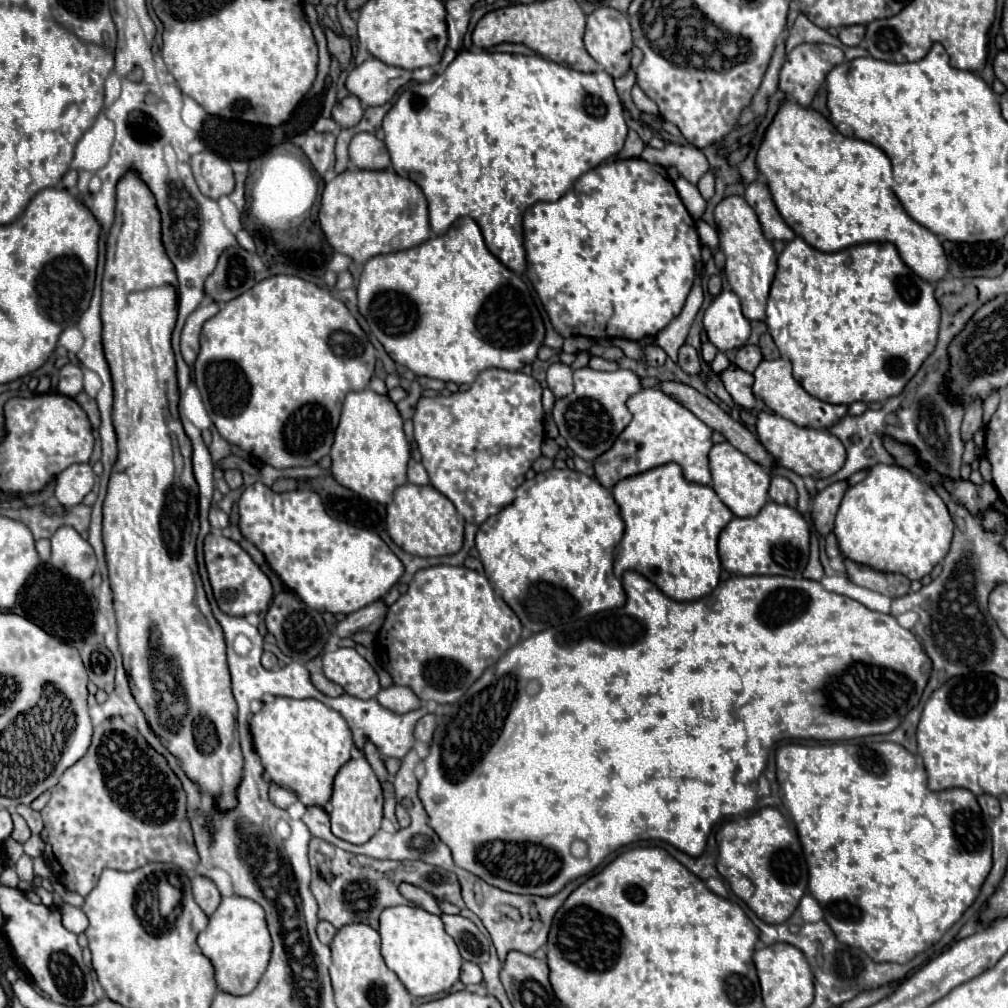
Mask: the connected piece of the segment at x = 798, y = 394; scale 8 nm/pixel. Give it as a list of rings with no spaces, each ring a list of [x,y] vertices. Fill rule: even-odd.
[[[773,359],[773,361],[761,361],[755,369],[755,385],[753,393],[755,397],[763,399],[771,411],[777,415],[793,421],[799,427],[811,427],[811,429],[831,429],[837,421],[841,421],[847,415],[847,405],[831,405],[825,401],[819,401],[811,397],[793,377],[791,373],[791,361],[789,359]]]

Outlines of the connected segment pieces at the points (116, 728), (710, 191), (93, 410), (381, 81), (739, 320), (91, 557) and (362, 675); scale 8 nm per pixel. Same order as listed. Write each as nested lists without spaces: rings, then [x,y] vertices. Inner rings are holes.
[[[121,717],[107,719],[95,727],[89,751],[61,775],[59,783],[51,789],[51,799],[41,811],[41,817],[45,823],[41,831],[45,843],[43,857],[65,889],[79,895],[87,895],[107,867],[129,873],[147,863],[173,863],[183,871],[199,865],[179,779],[171,773],[167,761],[143,741],[141,733]]]
[[[708,171],[698,182],[697,188],[702,197],[708,201],[715,192],[715,177],[712,171]]]
[[[81,391],[77,397],[75,397],[75,401],[85,409],[85,413],[89,415],[89,421],[91,421],[91,425],[93,425],[93,429],[97,431],[99,429],[99,423],[101,423],[101,417],[99,417],[99,409],[97,409],[97,401],[95,399],[91,399],[85,391]]]
[[[367,59],[353,67],[345,79],[345,87],[363,105],[377,107],[393,99],[399,87],[411,79],[411,71],[385,65],[379,59]]]
[[[721,291],[707,307],[703,317],[705,333],[719,351],[741,349],[751,333],[749,321],[741,313],[739,297],[733,291]]]
[[[59,527],[51,537],[51,563],[79,581],[85,581],[93,575],[97,559],[89,541],[85,541],[73,527]]]
[[[339,647],[337,651],[325,651],[323,675],[329,681],[341,685],[345,693],[359,699],[373,699],[381,691],[377,673],[353,647]]]

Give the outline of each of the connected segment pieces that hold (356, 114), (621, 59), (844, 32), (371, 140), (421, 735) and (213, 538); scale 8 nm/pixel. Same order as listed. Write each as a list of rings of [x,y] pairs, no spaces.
[[[347,95],[345,99],[341,99],[341,101],[333,107],[333,115],[331,115],[331,117],[335,119],[335,123],[337,123],[339,127],[347,129],[347,127],[353,127],[353,125],[357,125],[357,123],[361,121],[361,117],[363,117],[363,107],[359,105],[359,101],[355,101],[355,97]]]
[[[599,7],[587,15],[585,49],[611,77],[617,79],[629,71],[631,47],[631,25],[625,13]]]
[[[849,25],[849,27],[843,27],[839,31],[839,39],[847,47],[857,47],[863,37],[865,37],[865,27],[863,25]]]
[[[357,133],[349,145],[349,157],[359,169],[381,171],[391,165],[387,147],[373,133]]]
[[[427,713],[425,717],[421,717],[421,719],[417,721],[417,727],[415,727],[415,739],[431,741],[433,731],[435,731],[435,715],[433,715],[433,713]]]
[[[213,529],[207,537],[205,537],[205,567],[209,573],[209,583],[213,589],[213,597],[219,605],[219,609],[225,615],[231,617],[245,617],[249,613],[265,613],[271,597],[273,597],[273,589],[271,589],[271,581],[269,577],[255,565],[255,561],[251,559],[249,553],[245,553],[235,541],[227,539],[221,535],[221,531]]]

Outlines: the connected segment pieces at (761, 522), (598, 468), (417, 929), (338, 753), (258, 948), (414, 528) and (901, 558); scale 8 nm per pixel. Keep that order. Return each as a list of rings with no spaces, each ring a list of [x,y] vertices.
[[[769,501],[759,515],[729,521],[719,535],[719,559],[723,569],[735,575],[803,577],[809,559],[809,525],[797,509]]]
[[[657,387],[635,393],[627,401],[627,409],[633,415],[631,423],[617,437],[617,441],[611,445],[611,449],[607,449],[603,455],[599,455],[593,461],[595,479],[605,489],[613,489],[613,485],[619,483],[621,479],[639,475],[643,471],[649,471],[653,467],[659,467],[659,465],[665,465],[671,461],[683,469],[683,475],[687,481],[699,483],[699,485],[711,483],[707,455],[713,447],[713,443],[711,443],[713,429],[709,429],[689,409],[685,409],[679,401],[665,395]]]
[[[397,905],[381,913],[381,955],[385,965],[399,977],[413,997],[431,997],[447,993],[459,981],[461,955],[451,935],[447,935],[441,917],[419,907]]]
[[[275,697],[251,717],[251,735],[271,781],[295,791],[307,807],[323,807],[331,799],[333,779],[339,767],[351,759],[353,739],[347,721],[317,699]]]
[[[225,897],[221,899],[219,909],[209,917],[209,925],[197,939],[203,955],[213,963],[217,989],[229,995],[247,995],[251,993],[271,955],[271,935],[267,931],[267,921],[263,907],[245,897]]]
[[[405,483],[395,489],[393,501],[387,505],[387,533],[411,555],[419,557],[441,557],[453,555],[463,547],[463,525],[455,505],[439,493],[433,485],[413,485]]]
[[[875,465],[875,469],[867,473],[865,481],[845,491],[845,497],[837,511],[833,533],[845,559],[867,565],[881,573],[901,573],[909,579],[923,579],[947,555],[953,537],[953,521],[943,499],[923,479],[897,465]]]

